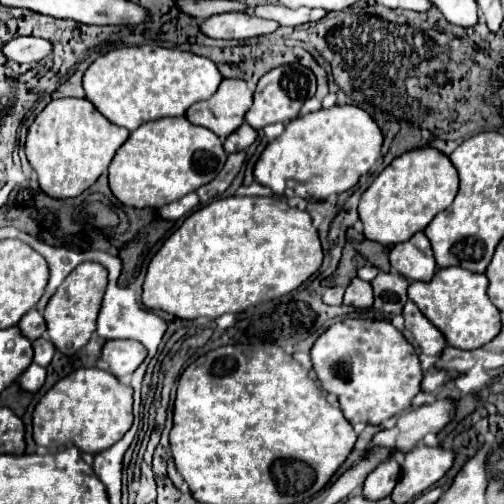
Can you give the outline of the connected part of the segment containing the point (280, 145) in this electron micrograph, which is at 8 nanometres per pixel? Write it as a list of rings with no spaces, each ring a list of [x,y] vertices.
[[[333,106],[329,110],[319,110],[319,112],[311,112],[307,116],[299,116],[295,120],[291,120],[285,128],[285,132],[275,138],[273,142],[267,144],[267,148],[263,150],[261,158],[255,164],[255,180],[267,188],[273,190],[275,196],[287,196],[289,188],[287,188],[287,180],[293,178],[297,182],[301,182],[299,190],[295,188],[293,194],[295,196],[303,196],[307,200],[317,198],[317,200],[325,200],[331,194],[341,194],[347,192],[349,188],[353,188],[359,178],[363,174],[367,174],[371,170],[371,166],[377,162],[377,158],[381,156],[381,148],[383,148],[383,134],[379,130],[379,126],[375,124],[375,120],[361,108],[357,106]]]

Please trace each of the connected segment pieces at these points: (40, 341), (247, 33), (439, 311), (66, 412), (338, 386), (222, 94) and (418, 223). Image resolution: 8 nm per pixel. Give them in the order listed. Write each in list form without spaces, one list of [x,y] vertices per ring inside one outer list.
[[[41,336],[33,342],[33,350],[35,350],[35,358],[33,362],[37,362],[39,366],[49,366],[53,354],[55,354],[55,346],[47,336]]]
[[[231,12],[225,16],[211,16],[201,22],[201,30],[207,36],[223,38],[223,40],[249,40],[255,36],[271,34],[277,28],[279,24],[275,20],[265,20],[239,12]]]
[[[439,268],[429,282],[411,282],[409,298],[417,304],[421,314],[431,320],[447,338],[447,344],[461,350],[475,350],[491,342],[501,330],[499,310],[487,296],[489,280],[485,274],[469,272],[465,268]]]
[[[79,368],[61,378],[41,396],[33,410],[33,438],[37,446],[51,448],[75,444],[79,450],[97,454],[111,448],[133,424],[133,388],[121,384],[111,372],[99,368]]]
[[[355,318],[355,320],[345,320],[333,324],[329,330],[325,330],[315,346],[311,348],[311,360],[313,360],[313,370],[317,378],[321,380],[323,388],[329,394],[335,394],[339,398],[341,410],[345,418],[351,424],[365,422],[365,424],[375,424],[379,426],[391,416],[401,414],[407,410],[413,402],[413,398],[421,392],[421,380],[423,380],[423,370],[419,364],[419,356],[405,340],[405,336],[387,320],[375,320],[375,318]]]
[[[223,80],[219,90],[209,100],[193,104],[185,118],[191,124],[209,128],[221,140],[225,140],[241,126],[241,122],[245,122],[251,102],[253,92],[247,88],[245,80]]]
[[[417,148],[395,158],[365,190],[359,202],[359,218],[365,238],[383,246],[395,246],[423,232],[437,212],[449,208],[459,190],[457,170],[451,160],[435,148]]]

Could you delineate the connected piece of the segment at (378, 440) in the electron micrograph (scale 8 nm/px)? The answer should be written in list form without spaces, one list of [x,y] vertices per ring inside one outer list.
[[[443,398],[431,404],[425,404],[415,412],[403,412],[397,418],[395,428],[381,430],[379,434],[375,434],[369,448],[387,446],[387,448],[397,448],[397,452],[409,452],[427,432],[443,430],[453,410],[455,410],[455,404]]]

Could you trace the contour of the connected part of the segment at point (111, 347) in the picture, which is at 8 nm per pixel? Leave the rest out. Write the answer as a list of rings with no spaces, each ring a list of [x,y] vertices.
[[[109,340],[105,342],[101,354],[101,358],[109,364],[111,372],[117,378],[133,374],[137,366],[145,360],[145,356],[145,346],[137,344],[135,340]]]

